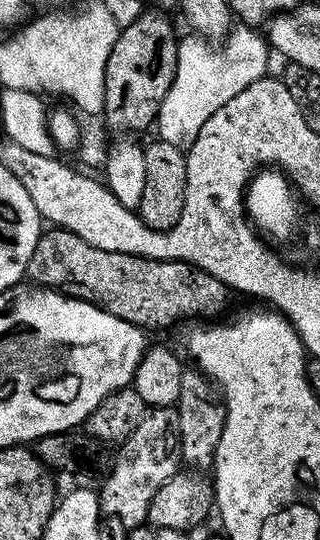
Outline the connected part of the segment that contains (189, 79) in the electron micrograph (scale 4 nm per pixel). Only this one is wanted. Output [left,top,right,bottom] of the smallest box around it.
[157,27,269,150]

